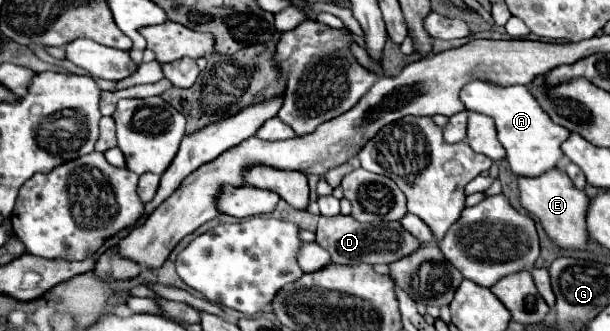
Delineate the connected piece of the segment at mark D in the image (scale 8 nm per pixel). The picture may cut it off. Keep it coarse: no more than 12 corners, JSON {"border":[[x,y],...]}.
{"border":[[321,216],[335,264],[391,264],[421,248],[399,222]]}

